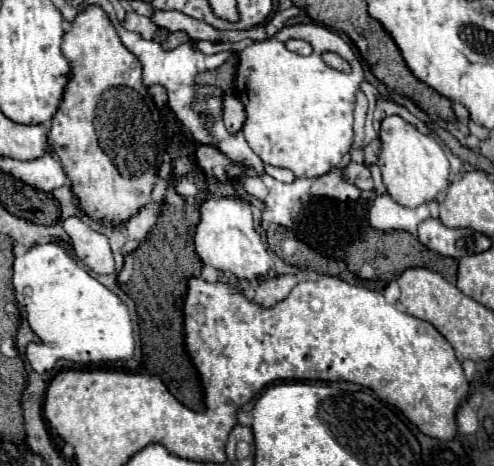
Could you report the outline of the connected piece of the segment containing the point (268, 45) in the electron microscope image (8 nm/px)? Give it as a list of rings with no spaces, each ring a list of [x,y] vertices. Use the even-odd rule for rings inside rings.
[[[300,23],[280,29],[276,35],[272,35],[266,41],[252,43],[250,47],[240,51],[240,65],[238,65],[238,77],[236,77],[236,97],[246,107],[246,125],[242,129],[246,141],[250,143],[252,151],[264,161],[274,167],[290,169],[296,177],[320,177],[334,169],[342,157],[350,151],[352,145],[352,113],[356,103],[356,91],[360,83],[364,81],[362,65],[352,51],[352,47],[334,31],[330,31],[324,25],[314,23]],[[288,39],[310,39],[314,53],[308,57],[296,55],[286,49],[284,41]],[[324,51],[334,51],[340,57],[344,57],[352,65],[352,73],[342,73],[332,67],[328,67],[322,61]]]

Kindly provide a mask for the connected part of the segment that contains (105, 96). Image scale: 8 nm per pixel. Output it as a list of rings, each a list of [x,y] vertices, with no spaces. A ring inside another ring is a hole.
[[[90,5],[86,13],[78,15],[78,21],[72,21],[72,27],[62,39],[62,53],[72,65],[72,75],[52,119],[48,141],[62,161],[64,173],[72,183],[72,193],[80,201],[80,209],[94,221],[110,221],[116,225],[126,223],[146,205],[154,205],[158,213],[160,203],[152,201],[152,191],[166,151],[166,137],[160,111],[142,83],[140,61],[122,45],[114,25],[98,5]]]

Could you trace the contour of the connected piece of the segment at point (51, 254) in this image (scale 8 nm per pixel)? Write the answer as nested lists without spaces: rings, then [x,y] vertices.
[[[56,243],[36,245],[22,257],[14,261],[14,289],[24,293],[28,323],[32,331],[46,345],[54,345],[58,355],[66,361],[74,363],[100,363],[100,361],[122,361],[134,355],[134,333],[128,307],[106,289],[100,281],[96,281],[86,269],[78,267],[76,261]]]

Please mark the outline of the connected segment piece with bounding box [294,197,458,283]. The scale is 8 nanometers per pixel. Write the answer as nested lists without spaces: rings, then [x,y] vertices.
[[[330,197],[310,199],[308,205],[304,203],[304,209],[298,213],[294,221],[294,235],[304,243],[308,243],[312,249],[320,251],[322,255],[344,261],[348,269],[362,279],[392,281],[410,267],[426,267],[434,273],[440,273],[446,281],[456,283],[458,273],[456,259],[432,253],[418,239],[414,241],[414,235],[406,231],[392,231],[392,233],[376,231],[368,223],[368,209],[364,203],[352,203],[348,207],[348,203],[330,201]]]

